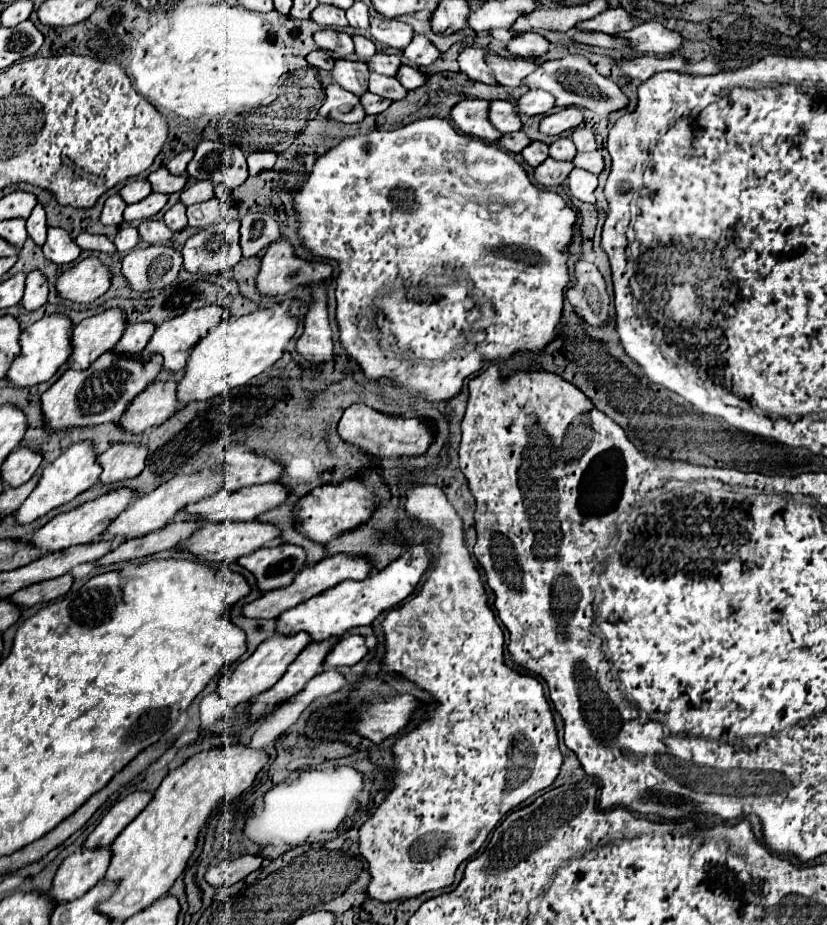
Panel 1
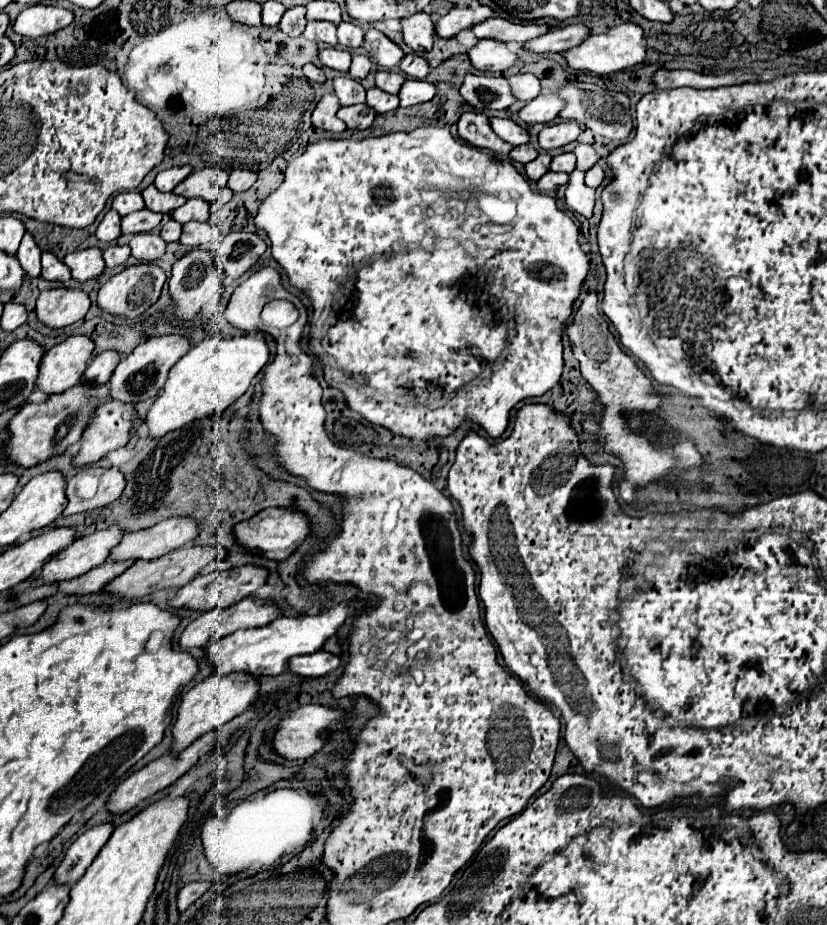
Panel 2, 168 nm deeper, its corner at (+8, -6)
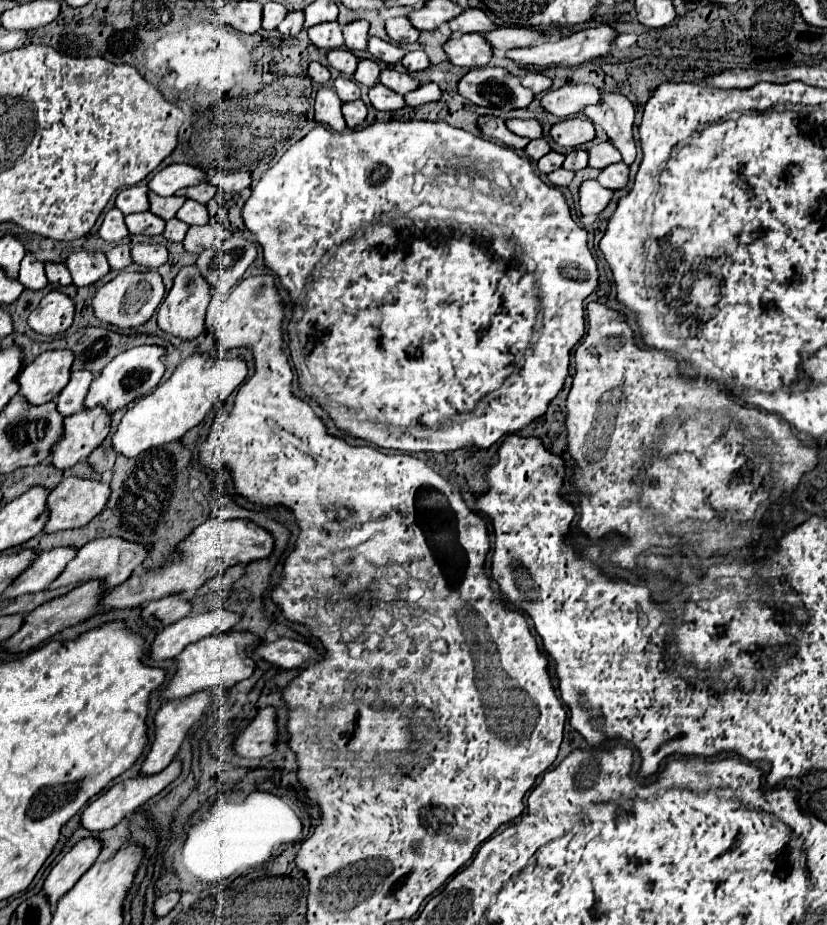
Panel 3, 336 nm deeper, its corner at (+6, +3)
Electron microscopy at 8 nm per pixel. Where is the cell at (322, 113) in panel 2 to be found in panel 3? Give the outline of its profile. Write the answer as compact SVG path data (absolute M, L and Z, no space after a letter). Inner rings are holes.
M322 86L314 98L314 118L320 124L330 126L334 132L342 132L346 128L344 116L340 112L342 100L338 100L338 94L332 88Z

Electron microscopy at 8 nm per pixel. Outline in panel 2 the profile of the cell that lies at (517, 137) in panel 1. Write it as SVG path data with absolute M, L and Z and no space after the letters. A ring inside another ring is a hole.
M518 145L518 147L514 147L512 151L510 151L510 159L514 159L514 161L518 161L518 163L528 163L528 161L532 161L534 157L538 157L538 151L532 147L532 145Z

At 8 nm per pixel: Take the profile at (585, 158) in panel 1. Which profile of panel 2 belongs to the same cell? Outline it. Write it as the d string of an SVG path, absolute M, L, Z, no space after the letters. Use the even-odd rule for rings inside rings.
M594 165L594 167L588 169L584 175L586 175L586 185L592 187L592 189L596 189L596 187L602 183L602 179L604 179L604 171L602 171L600 165Z

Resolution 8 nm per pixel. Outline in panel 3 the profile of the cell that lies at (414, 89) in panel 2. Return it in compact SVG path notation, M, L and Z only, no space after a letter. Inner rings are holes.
M422 84L418 90L406 94L406 104L412 108L418 108L428 102L440 102L442 90L436 84Z

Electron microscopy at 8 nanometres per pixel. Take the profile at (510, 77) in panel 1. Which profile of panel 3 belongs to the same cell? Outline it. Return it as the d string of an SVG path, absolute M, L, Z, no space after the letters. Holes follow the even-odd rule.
M528 72L524 78L522 78L522 84L526 88L530 88L534 94L542 94L546 90L550 90L552 86L552 80L540 72Z

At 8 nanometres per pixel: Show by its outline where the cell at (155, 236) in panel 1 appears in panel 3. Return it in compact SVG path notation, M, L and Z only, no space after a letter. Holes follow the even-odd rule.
M134 244L132 246L132 260L148 270L156 270L168 260L168 250L162 244Z

